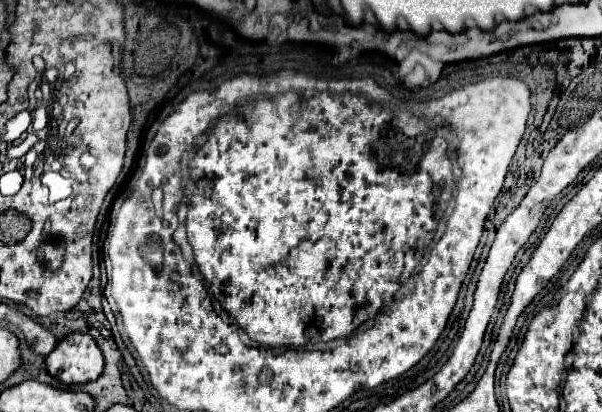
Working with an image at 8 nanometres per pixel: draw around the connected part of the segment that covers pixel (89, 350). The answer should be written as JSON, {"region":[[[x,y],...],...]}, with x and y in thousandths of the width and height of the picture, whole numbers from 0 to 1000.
{"region":[[[118,806],[75,864],[78,903],[108,932],[141,932],[171,903],[171,859],[161,830],[138,806]]]}

